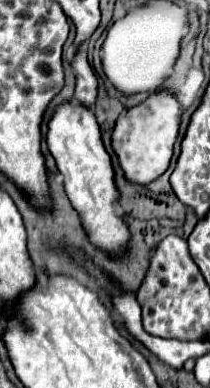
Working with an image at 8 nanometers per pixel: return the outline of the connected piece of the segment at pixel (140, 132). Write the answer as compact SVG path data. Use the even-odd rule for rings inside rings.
M161 90L147 96L141 104L129 108L121 118L117 118L111 144L127 180L137 184L149 184L169 168L181 116L183 106L179 104L177 96L169 90Z

